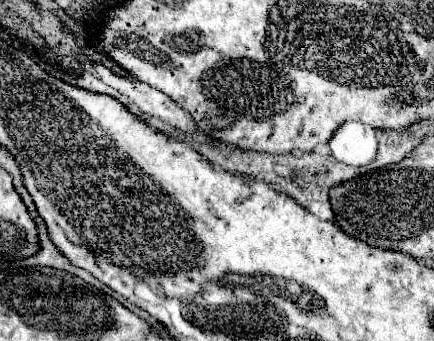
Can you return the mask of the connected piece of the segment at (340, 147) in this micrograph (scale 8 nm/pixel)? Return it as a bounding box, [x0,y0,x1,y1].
[328,122,378,166]

